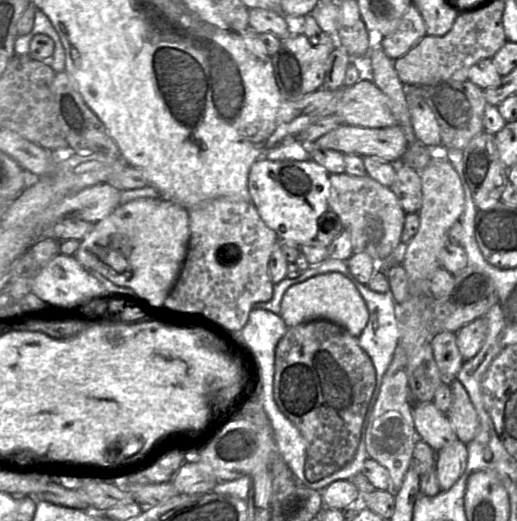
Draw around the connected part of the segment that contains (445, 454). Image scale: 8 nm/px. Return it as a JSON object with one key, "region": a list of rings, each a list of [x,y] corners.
{"region":[[[459,439],[437,452],[436,474],[441,491],[450,489],[464,473],[467,455],[467,447]]]}

